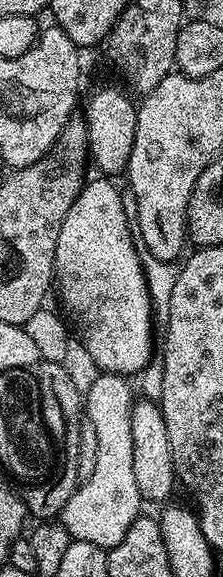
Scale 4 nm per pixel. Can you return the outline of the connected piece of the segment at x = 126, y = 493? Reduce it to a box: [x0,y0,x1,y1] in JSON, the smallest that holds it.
[58,374,142,550]

